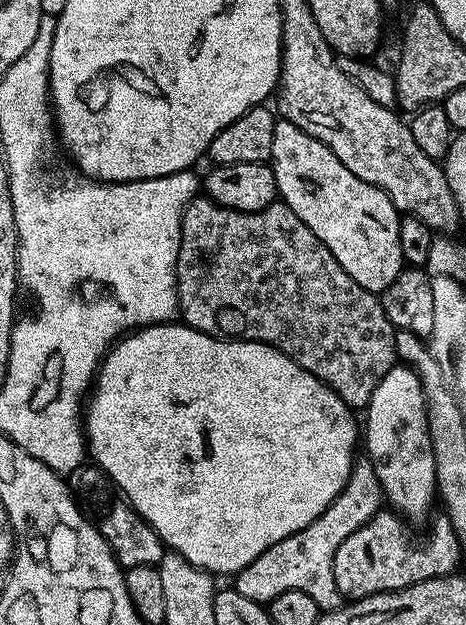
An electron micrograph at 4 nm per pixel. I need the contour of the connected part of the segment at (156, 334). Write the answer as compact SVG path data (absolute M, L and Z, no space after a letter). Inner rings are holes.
M182 322L148 324L146 328L124 335L118 343L107 349L107 355L93 381L93 395L85 404L85 448L90 459L91 456L95 459L92 460L94 467L123 491L122 499L153 528L170 551L181 553L193 566L222 578L239 572L269 546L309 526L343 493L351 465L357 459L355 439L361 436L351 416L354 416L352 409L329 385L309 374L309 370L297 366L297 362L293 362L293 358L284 352L260 340L211 336L208 332L188 328Z

